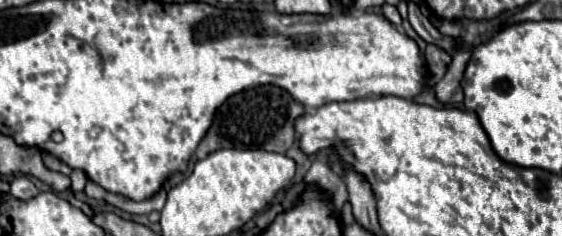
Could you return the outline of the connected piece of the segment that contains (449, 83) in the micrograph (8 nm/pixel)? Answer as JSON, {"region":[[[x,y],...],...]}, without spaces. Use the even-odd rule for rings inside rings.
{"region":[[[470,47],[454,53],[452,63],[448,65],[444,77],[434,87],[436,99],[440,103],[444,103],[444,105],[460,105],[462,103],[464,95],[462,95],[460,79],[462,79],[462,73],[464,73],[464,67],[466,67],[468,59],[470,59]]]}

